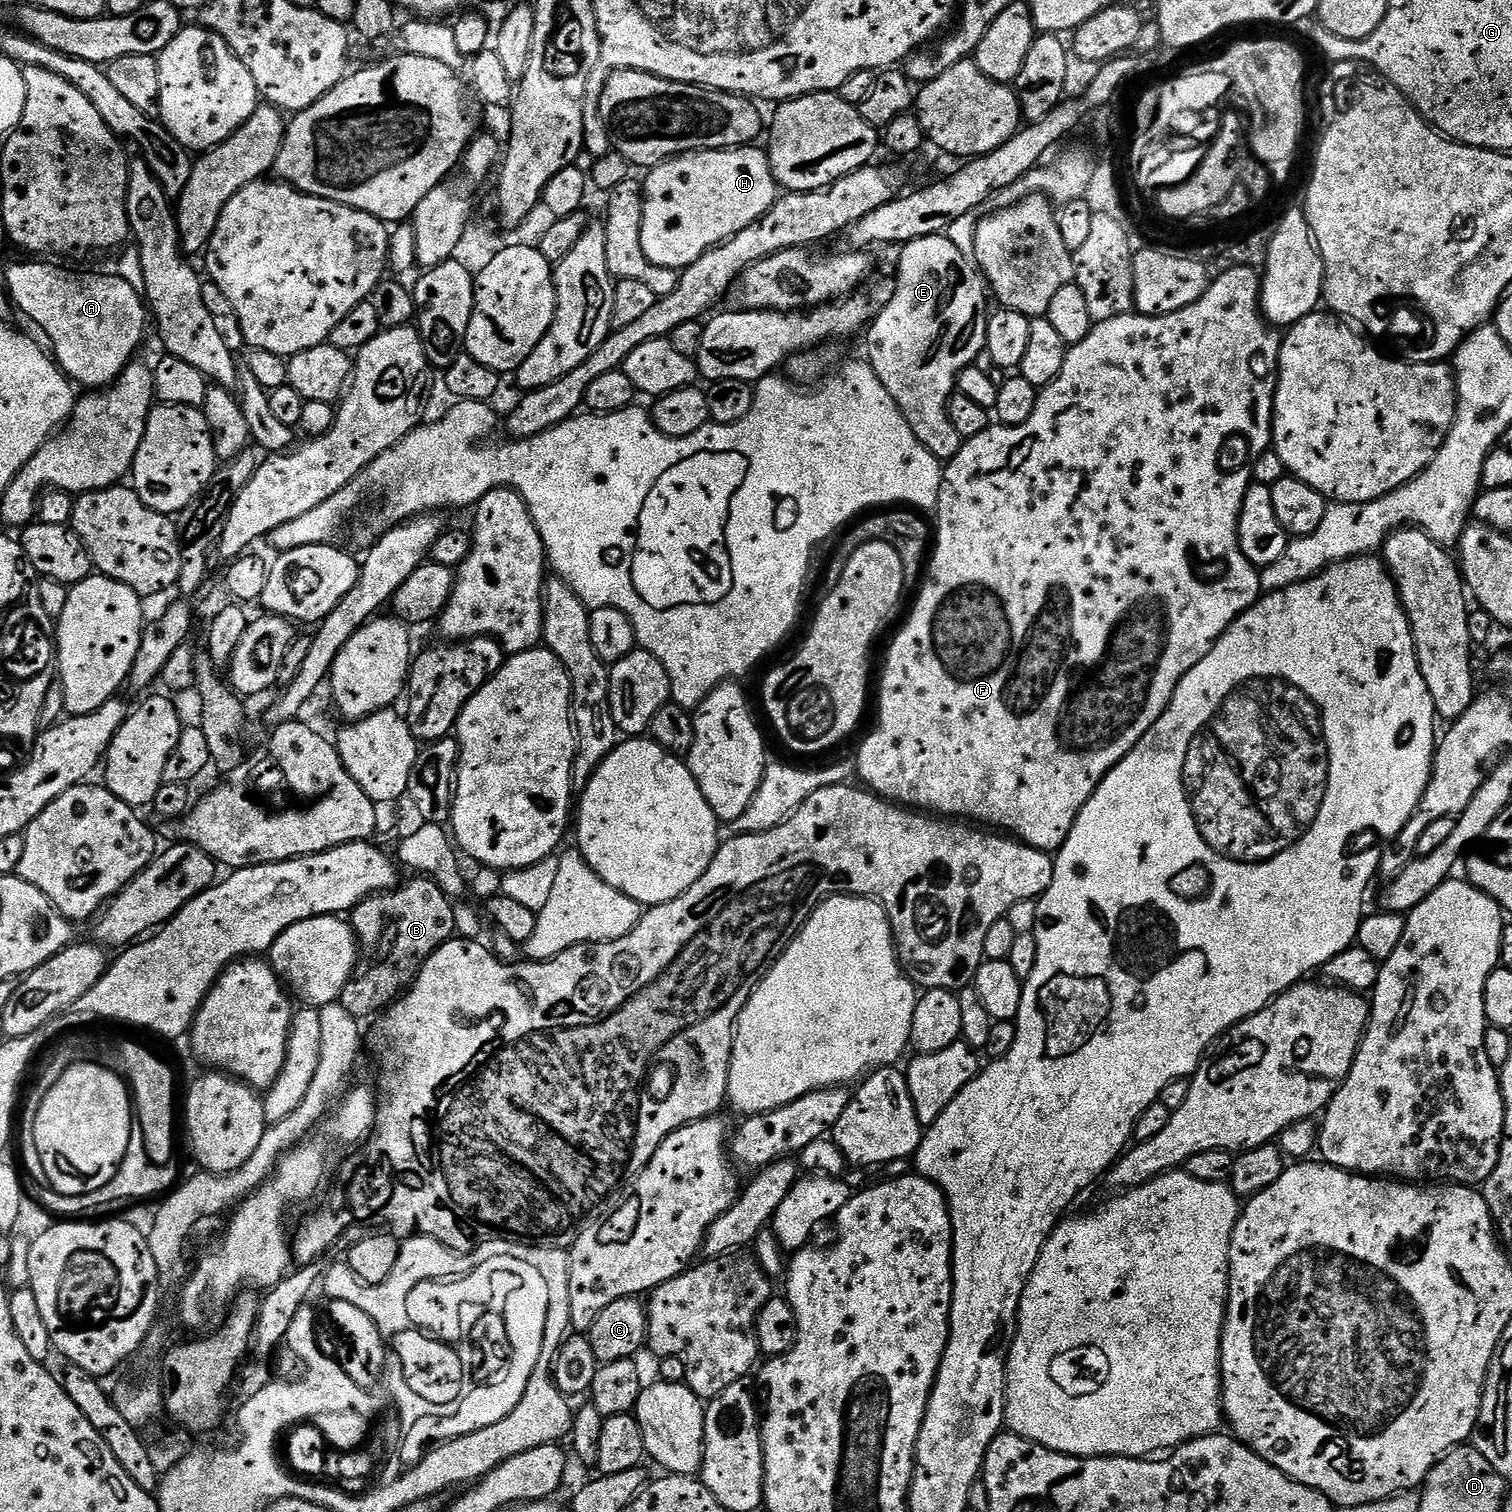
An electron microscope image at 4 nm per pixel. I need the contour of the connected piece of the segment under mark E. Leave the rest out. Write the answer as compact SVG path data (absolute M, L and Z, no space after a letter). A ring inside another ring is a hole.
M947 235L927 236L911 240L899 249L900 261L896 264L896 276L892 285L892 297L888 305L868 325L868 353L866 359L872 365L878 382L886 386L886 394L902 410L910 422L914 434L930 454L941 462L952 460L962 443L954 422L948 417L948 398L956 391L956 379L962 369L975 365L985 351L986 330L990 307L990 294L977 265L950 242Z

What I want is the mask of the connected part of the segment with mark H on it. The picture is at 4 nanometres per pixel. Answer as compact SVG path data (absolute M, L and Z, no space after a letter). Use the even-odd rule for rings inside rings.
M728 146L723 150L708 150L703 154L681 154L672 157L670 162L656 165L654 170L647 173L646 203L642 214L642 250L646 250L646 258L650 258L650 262L673 270L688 268L695 260L702 258L702 254L707 248L713 248L715 244L729 240L731 236L738 234L738 230L750 226L750 222L754 222L762 214L766 214L766 210L770 210L770 206L775 202L778 195L778 185L776 179L772 177L772 168L768 165L767 151L763 147L752 147L756 146Z

